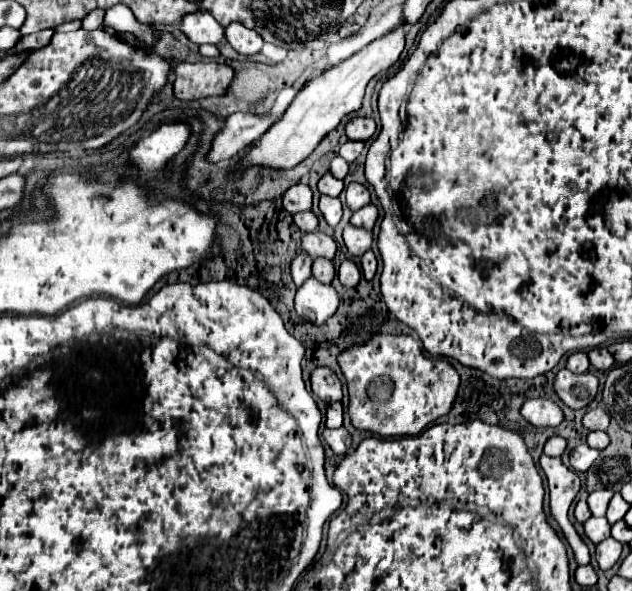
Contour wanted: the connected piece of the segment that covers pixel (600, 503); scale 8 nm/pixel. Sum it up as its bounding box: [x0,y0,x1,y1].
[587,489,613,517]

